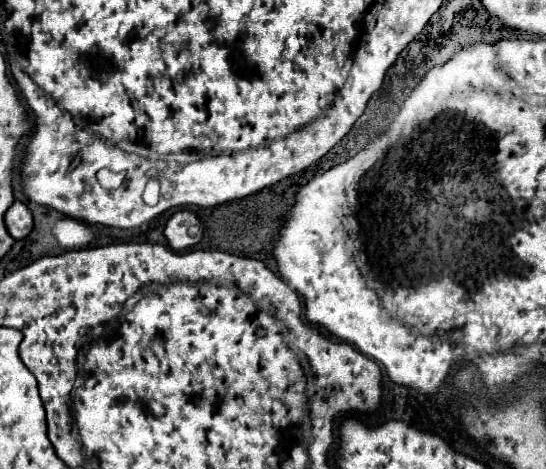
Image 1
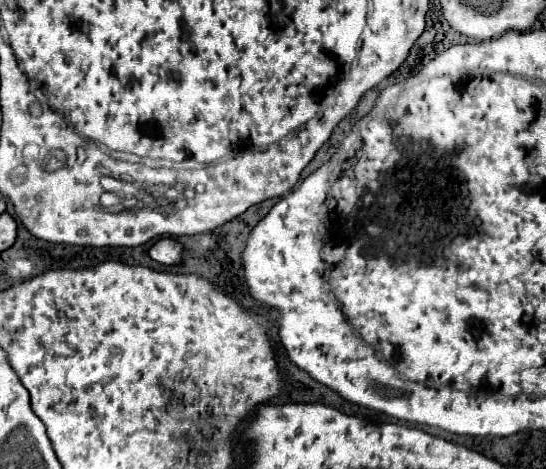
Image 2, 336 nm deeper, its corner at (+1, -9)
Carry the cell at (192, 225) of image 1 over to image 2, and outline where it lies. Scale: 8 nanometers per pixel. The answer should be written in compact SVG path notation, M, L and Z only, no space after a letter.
M159 238L151 248L149 248L149 256L153 260L157 260L159 264L171 266L171 264L179 264L181 262L181 244L173 238Z

